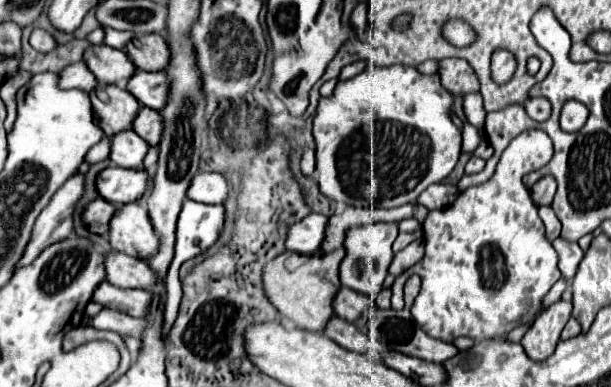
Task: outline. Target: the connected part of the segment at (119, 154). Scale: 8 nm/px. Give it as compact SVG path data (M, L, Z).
M119 132L119 136L111 138L111 154L109 160L115 166L123 168L139 168L147 156L149 144L135 132Z

